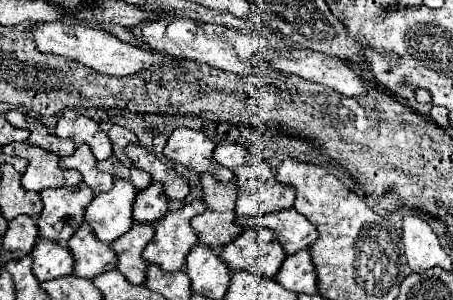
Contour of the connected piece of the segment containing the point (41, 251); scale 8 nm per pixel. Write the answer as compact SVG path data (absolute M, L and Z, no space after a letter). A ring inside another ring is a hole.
M43 238L31 250L31 258L33 258L33 274L39 282L67 276L73 272L75 266L75 260L71 258L67 246Z

